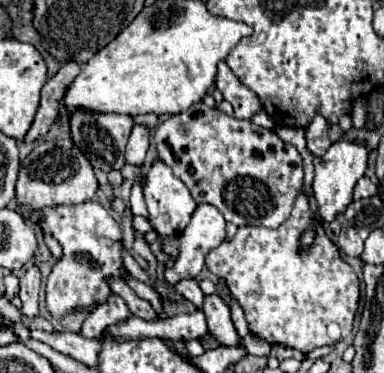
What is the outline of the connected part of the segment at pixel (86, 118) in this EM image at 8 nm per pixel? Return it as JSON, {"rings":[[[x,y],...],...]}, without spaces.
{"rings":[[[78,108],[70,114],[70,134],[72,134],[74,144],[80,148],[82,154],[88,156],[94,168],[100,168],[104,172],[110,172],[114,168],[122,170],[124,146],[128,142],[132,126],[134,122],[132,122],[132,116],[128,114],[100,114],[100,112],[92,112],[84,108]]]}

